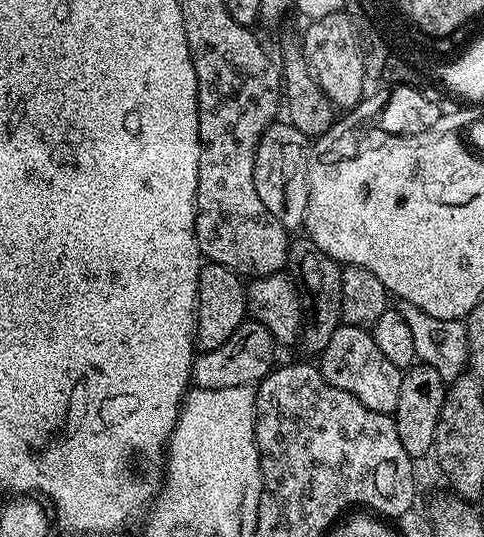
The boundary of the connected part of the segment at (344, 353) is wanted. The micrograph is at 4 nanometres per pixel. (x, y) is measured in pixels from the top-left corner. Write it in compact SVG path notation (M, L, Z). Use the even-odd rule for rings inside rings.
M340 323L337 331L333 331L329 338L329 343L325 343L322 353L318 354L317 368L323 373L328 385L341 387L341 391L349 391L349 395L365 403L369 411L394 414L397 399L401 395L404 370L385 359L381 347L377 347L364 326Z

